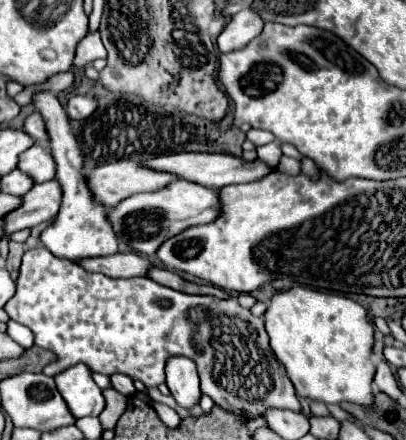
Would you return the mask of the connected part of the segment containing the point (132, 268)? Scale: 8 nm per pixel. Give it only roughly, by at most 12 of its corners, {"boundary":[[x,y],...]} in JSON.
{"boundary":[[135,252],[83,258],[87,272],[111,278],[145,276],[151,262]]}

